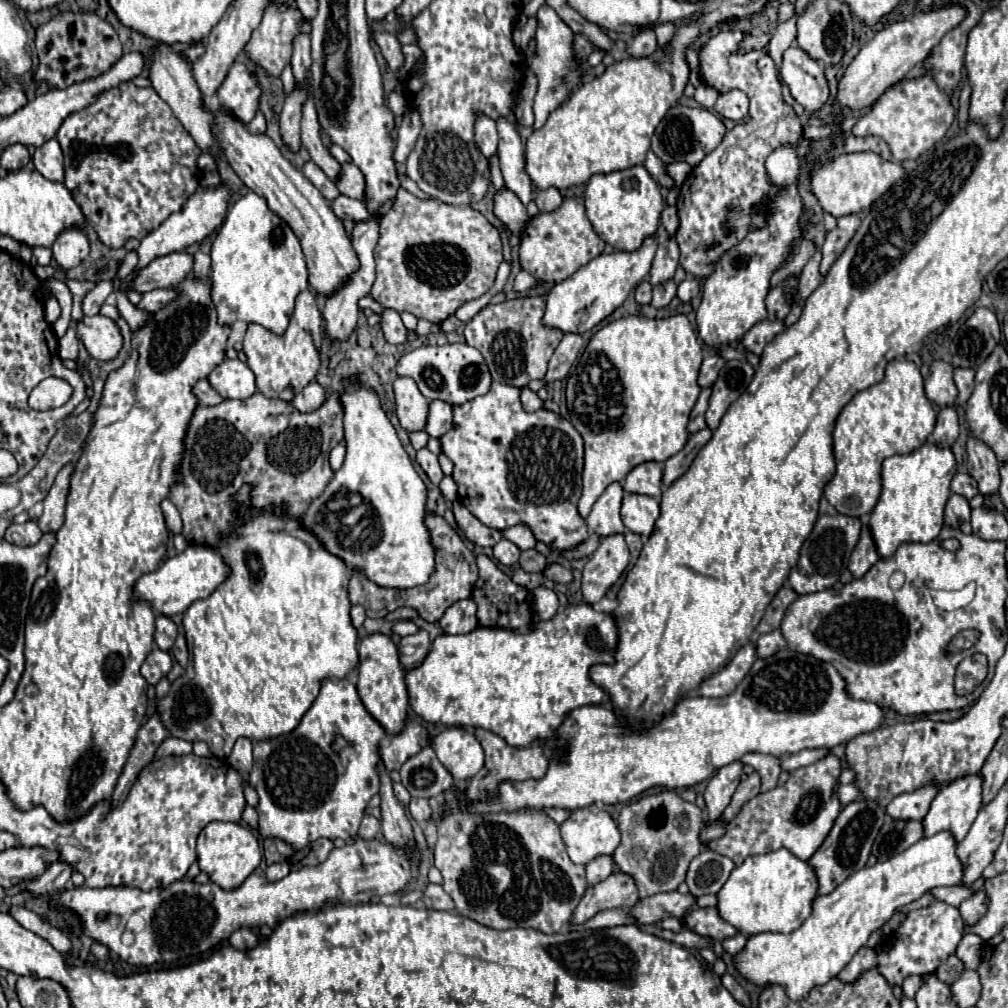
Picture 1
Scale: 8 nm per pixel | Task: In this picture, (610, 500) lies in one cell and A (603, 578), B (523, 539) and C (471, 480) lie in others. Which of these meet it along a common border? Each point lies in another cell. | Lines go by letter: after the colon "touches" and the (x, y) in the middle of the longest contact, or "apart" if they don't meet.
A: touches (611, 534)
B: apart
C: touches (587, 525)

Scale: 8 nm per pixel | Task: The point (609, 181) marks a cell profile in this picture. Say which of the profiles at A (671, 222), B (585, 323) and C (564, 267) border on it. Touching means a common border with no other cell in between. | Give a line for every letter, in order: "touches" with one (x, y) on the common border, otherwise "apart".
A: touches (659, 216)
B: touches (636, 248)
C: touches (591, 223)

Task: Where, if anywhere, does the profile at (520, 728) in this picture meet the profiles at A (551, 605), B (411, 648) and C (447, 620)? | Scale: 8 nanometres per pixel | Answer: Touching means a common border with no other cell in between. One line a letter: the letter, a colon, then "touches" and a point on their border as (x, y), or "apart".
A: touches (548, 618)
B: touches (422, 660)
C: touches (461, 633)

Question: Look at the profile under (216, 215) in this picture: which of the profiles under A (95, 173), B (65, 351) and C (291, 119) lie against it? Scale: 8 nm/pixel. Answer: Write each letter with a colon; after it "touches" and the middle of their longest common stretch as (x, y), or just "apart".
A: touches (172, 212)
B: apart
C: apart

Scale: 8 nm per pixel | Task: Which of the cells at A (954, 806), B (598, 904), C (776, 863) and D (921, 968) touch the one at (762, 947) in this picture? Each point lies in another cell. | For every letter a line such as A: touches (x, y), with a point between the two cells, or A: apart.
A: touches (940, 832)
B: apart
C: touches (792, 930)
D: touches (850, 960)

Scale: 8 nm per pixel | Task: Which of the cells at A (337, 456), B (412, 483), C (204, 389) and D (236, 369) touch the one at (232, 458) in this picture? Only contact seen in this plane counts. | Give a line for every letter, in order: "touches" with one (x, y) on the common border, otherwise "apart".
A: touches (331, 450)
B: touches (342, 416)
C: touches (210, 405)
D: touches (236, 399)

